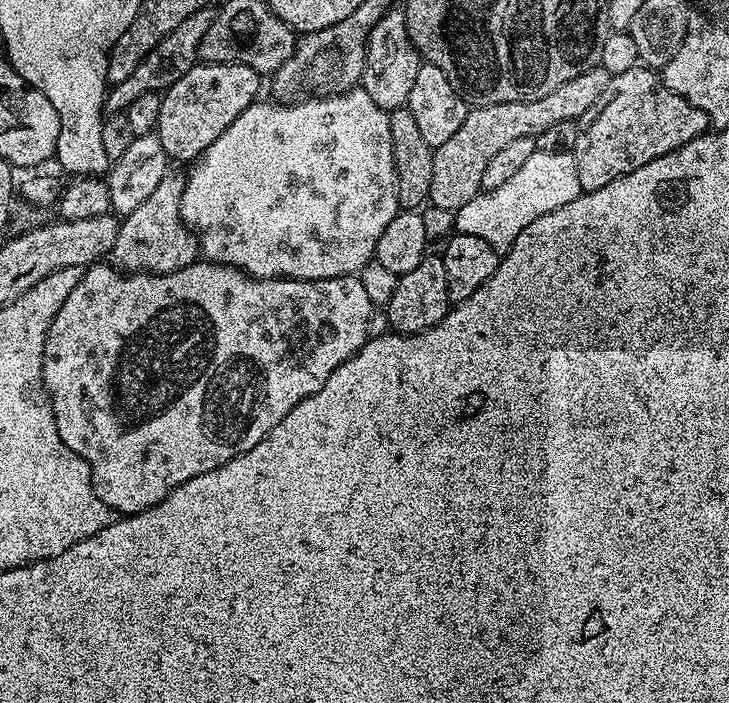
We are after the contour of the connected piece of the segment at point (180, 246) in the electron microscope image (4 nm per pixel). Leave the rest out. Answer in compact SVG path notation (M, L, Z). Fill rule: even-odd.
M183 175L164 176L162 182L158 182L154 194L150 194L150 198L142 202L142 206L138 206L138 210L134 210L129 216L119 221L117 241L114 242L110 256L123 271L127 273L151 272L161 276L196 263L198 240L185 224L180 213L184 182Z

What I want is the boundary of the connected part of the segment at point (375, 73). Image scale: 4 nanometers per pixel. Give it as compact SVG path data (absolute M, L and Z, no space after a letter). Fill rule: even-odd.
M389 10L384 17L370 30L368 49L364 63L364 79L362 86L378 106L386 110L403 108L410 98L410 89L418 78L418 70L422 57L414 42L410 42L410 34L406 30L404 13L400 10Z

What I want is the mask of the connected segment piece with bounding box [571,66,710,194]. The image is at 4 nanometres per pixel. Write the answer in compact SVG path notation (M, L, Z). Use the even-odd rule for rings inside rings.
M635 66L625 73L609 75L602 98L586 110L578 125L577 141L571 150L578 166L578 182L583 191L598 194L606 182L614 182L614 178L622 178L622 174L630 174L638 166L646 166L646 162L705 135L710 121L698 106L690 106L686 98L666 87L653 69Z

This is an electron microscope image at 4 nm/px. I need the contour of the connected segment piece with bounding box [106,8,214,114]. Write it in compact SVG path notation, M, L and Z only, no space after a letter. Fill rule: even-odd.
M203 8L190 14L186 22L178 22L178 26L174 26L174 30L170 30L170 34L166 34L166 38L162 38L162 42L158 42L158 46L154 46L150 54L146 54L146 58L134 69L130 78L109 87L106 93L107 111L112 114L123 113L130 102L134 102L134 98L139 98L141 94L163 93L164 89L174 86L174 82L178 82L178 78L182 78L186 70L198 63L200 43L206 36L206 30L210 30L213 15L212 8Z

